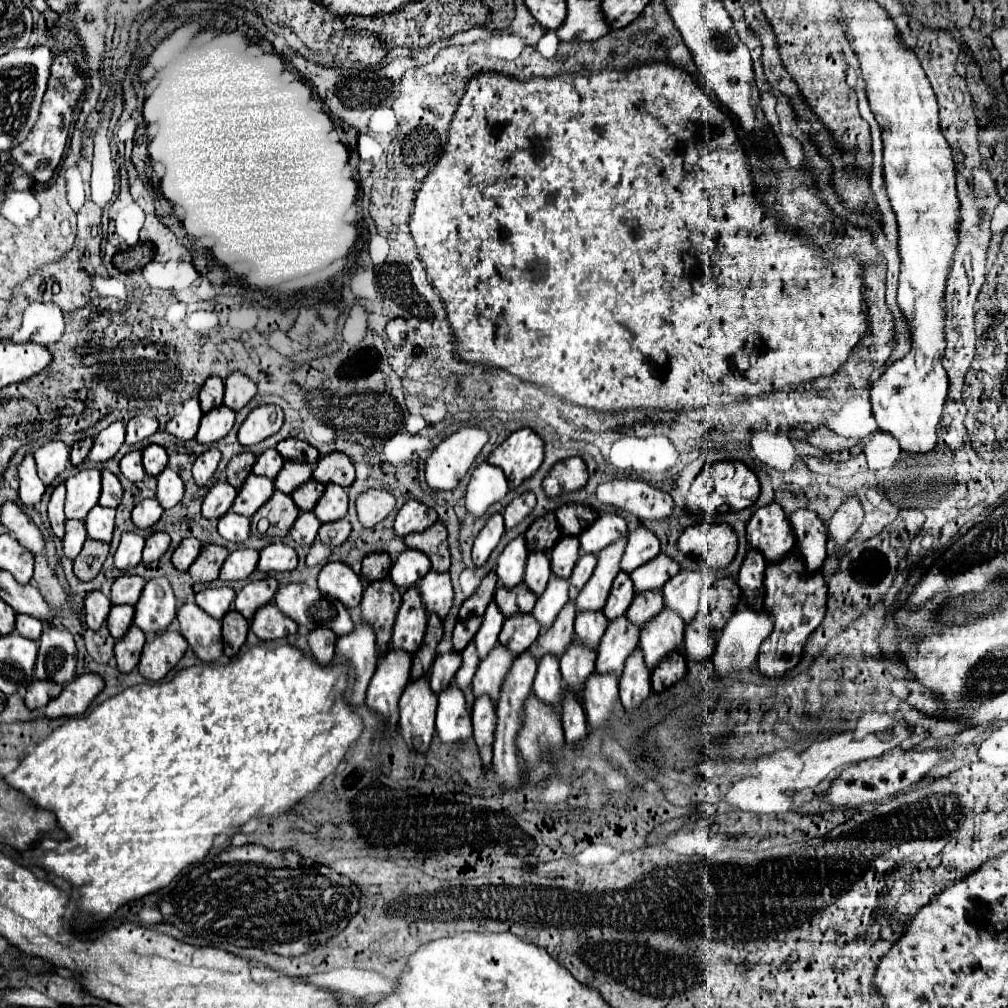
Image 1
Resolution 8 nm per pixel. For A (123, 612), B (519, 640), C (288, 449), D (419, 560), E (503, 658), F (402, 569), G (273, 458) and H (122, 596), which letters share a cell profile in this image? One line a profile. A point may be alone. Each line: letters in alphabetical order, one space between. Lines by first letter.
A
B
C
D F
E
G
H

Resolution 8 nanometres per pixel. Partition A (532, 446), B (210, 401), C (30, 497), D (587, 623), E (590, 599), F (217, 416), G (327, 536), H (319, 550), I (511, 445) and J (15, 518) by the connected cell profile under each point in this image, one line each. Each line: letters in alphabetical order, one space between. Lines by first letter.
A I
B
C
D
E
F
G
H
J

